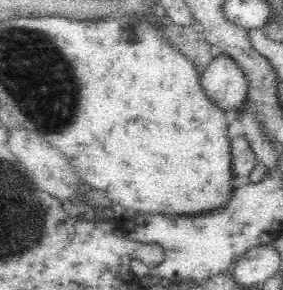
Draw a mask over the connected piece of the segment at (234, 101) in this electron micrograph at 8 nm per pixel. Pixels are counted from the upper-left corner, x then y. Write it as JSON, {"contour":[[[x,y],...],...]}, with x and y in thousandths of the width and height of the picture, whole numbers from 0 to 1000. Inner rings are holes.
{"contour":[[[799,186],[760,193],[707,259],[728,328],[781,372],[845,372],[876,338],[876,276],[852,231]]]}

